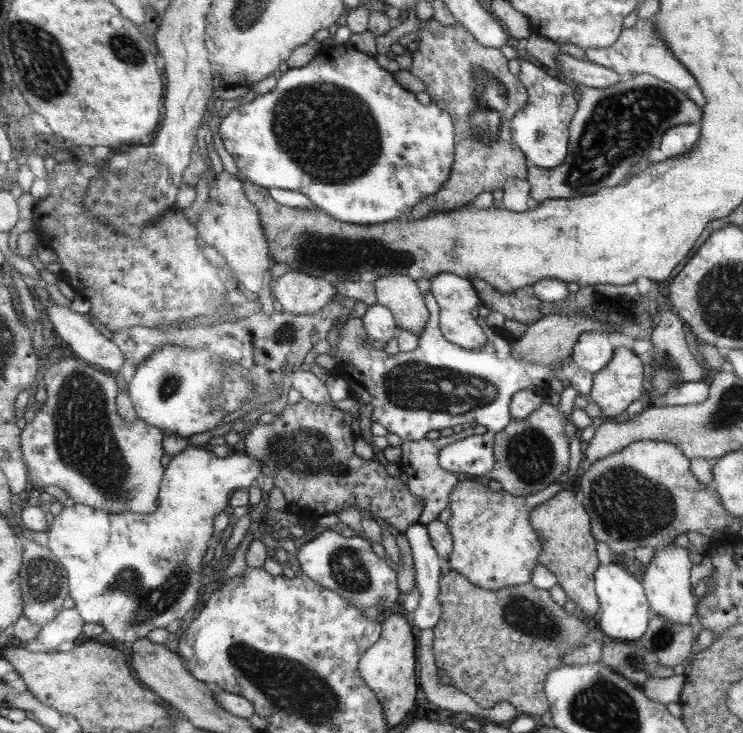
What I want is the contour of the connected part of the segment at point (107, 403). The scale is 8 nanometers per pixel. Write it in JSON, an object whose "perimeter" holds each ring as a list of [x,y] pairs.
{"perimeter":[[[69,354],[47,365],[42,379],[48,390],[48,400],[22,432],[22,450],[32,484],[41,489],[56,486],[67,494],[71,503],[92,506],[109,514],[155,513],[157,488],[160,488],[163,472],[159,462],[159,454],[163,456],[159,450],[159,429],[138,417],[133,422],[125,422],[119,413],[115,414],[115,396],[118,395],[115,380],[74,355]]]}

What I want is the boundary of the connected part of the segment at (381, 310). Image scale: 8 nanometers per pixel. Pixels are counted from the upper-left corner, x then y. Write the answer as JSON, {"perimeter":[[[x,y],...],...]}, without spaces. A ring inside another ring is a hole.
{"perimeter":[[[379,303],[368,306],[362,319],[365,332],[371,341],[380,340],[386,343],[397,332],[398,327],[396,326],[392,311]]]}

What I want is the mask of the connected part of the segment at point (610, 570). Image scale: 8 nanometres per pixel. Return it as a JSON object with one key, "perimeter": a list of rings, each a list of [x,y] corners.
{"perimeter":[[[613,561],[606,565],[601,565],[595,572],[595,590],[597,598],[600,599],[601,614],[596,616],[596,623],[607,638],[632,642],[637,640],[645,630],[648,629],[649,621],[652,620],[652,606],[649,606],[647,596],[644,594],[644,584],[637,574],[633,574],[634,569],[625,566],[615,566]]]}

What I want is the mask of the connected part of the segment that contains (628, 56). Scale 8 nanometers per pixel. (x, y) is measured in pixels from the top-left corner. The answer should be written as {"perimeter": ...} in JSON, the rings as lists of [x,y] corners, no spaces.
{"perimeter":[[[637,18],[635,24],[630,28],[625,28],[625,31],[617,38],[614,45],[608,49],[587,49],[585,54],[585,60],[616,71],[623,78],[643,73],[653,75],[655,78],[676,87],[677,90],[683,91],[689,99],[692,99],[693,103],[697,104],[697,107],[702,108],[705,105],[701,89],[696,85],[692,74],[689,74],[675,60],[675,57],[671,56],[671,53],[665,47],[665,43],[657,37],[653,20]]]}

